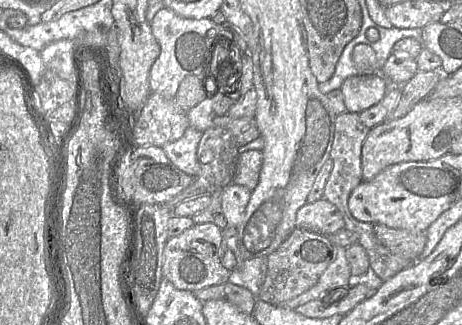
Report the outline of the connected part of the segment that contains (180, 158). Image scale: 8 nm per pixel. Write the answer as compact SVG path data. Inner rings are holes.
M189 126L181 138L162 147L171 162L181 171L192 177L196 176L199 172L197 148L202 133L196 128Z

